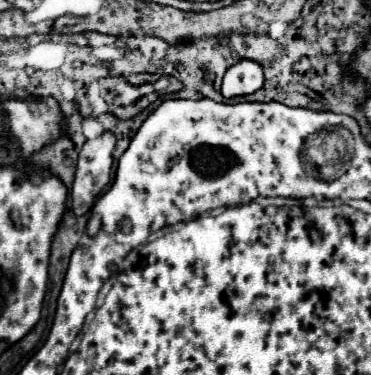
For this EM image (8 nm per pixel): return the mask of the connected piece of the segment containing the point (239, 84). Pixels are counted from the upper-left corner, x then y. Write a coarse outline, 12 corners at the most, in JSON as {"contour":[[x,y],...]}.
{"contour":[[242,59],[226,71],[225,98],[248,95],[264,83],[260,63]]}

